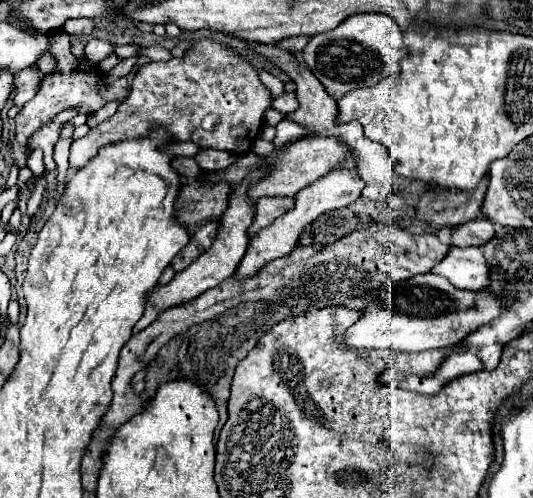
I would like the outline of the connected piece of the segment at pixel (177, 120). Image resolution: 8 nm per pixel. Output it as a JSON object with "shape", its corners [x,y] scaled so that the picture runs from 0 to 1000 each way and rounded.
{"shape":[[[373,82],[336,118],[265,131],[246,167],[246,183],[238,199],[223,211],[220,227],[201,243],[186,247],[156,279],[144,279],[133,291],[129,331],[137,339],[152,339],[167,319],[174,319],[174,311],[182,311],[186,295],[227,279],[272,275],[287,251],[302,251],[332,283],[362,283],[381,299],[411,299],[411,303],[460,311],[471,299],[475,283],[482,279],[482,255],[486,255],[486,267],[493,259],[493,231],[505,219],[505,211],[508,211],[505,179],[486,163],[482,143],[456,114],[441,110],[418,86]]]}

